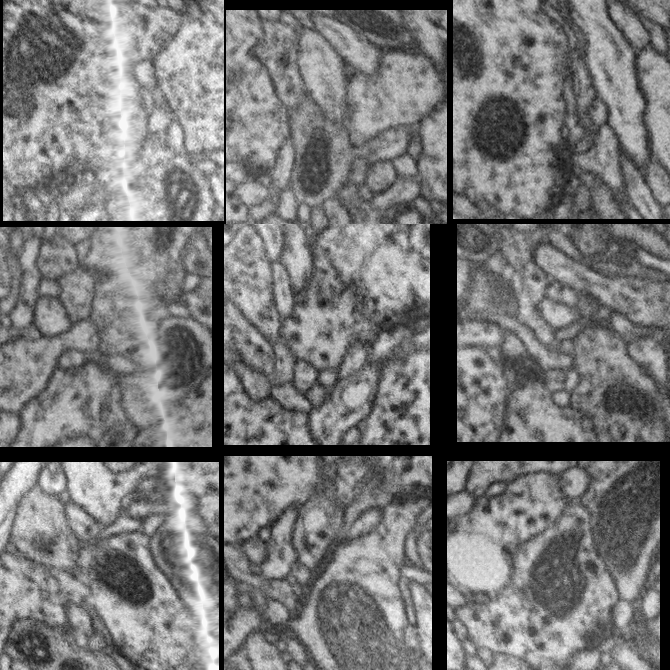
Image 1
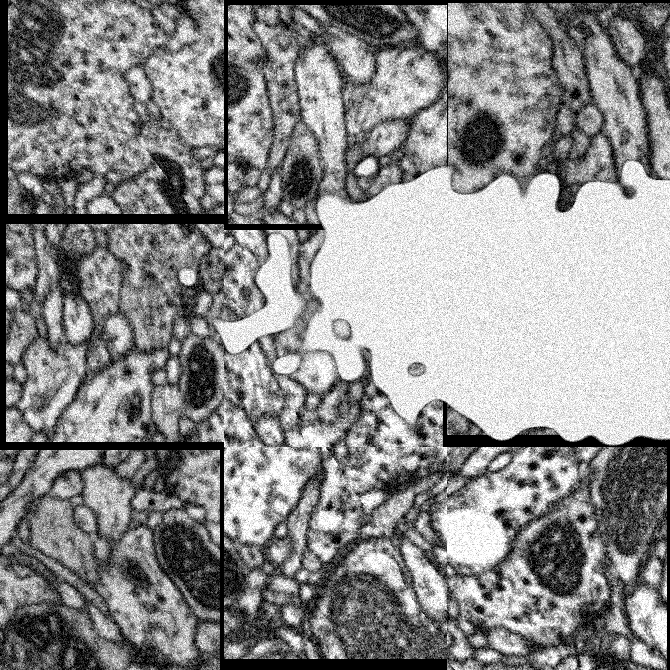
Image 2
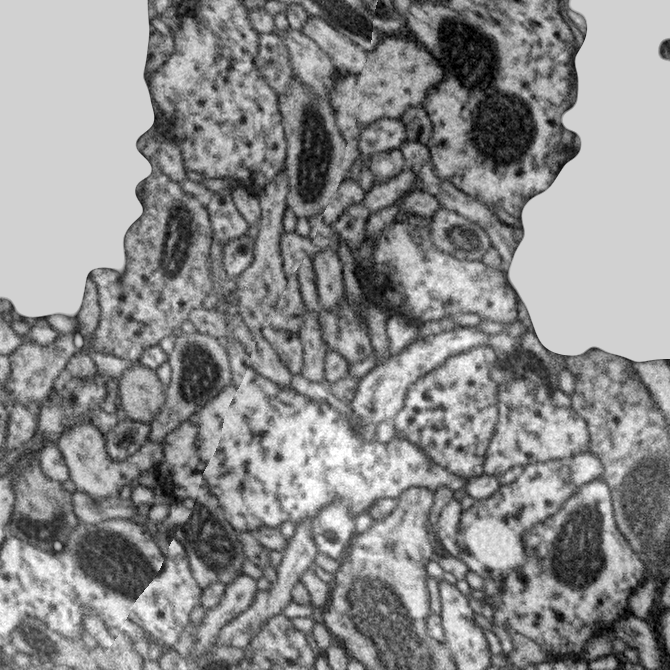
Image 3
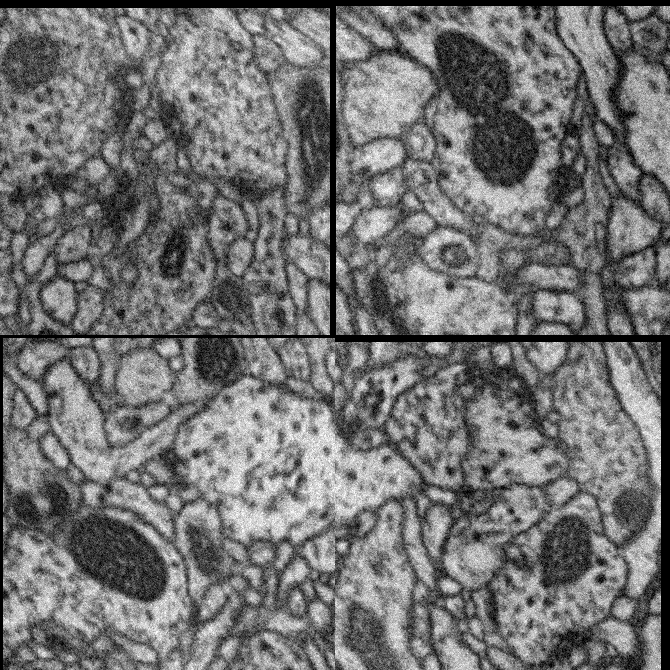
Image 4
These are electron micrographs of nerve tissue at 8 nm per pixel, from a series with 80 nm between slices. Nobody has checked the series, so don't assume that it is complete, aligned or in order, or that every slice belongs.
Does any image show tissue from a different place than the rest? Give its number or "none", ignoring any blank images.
none

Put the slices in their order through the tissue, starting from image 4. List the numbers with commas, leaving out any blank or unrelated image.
4, 3, 1, 2

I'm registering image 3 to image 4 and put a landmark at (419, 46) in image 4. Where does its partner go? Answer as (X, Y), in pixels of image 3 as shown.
(417, 30)

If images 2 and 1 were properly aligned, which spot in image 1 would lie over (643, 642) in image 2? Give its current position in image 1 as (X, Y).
(641, 667)

